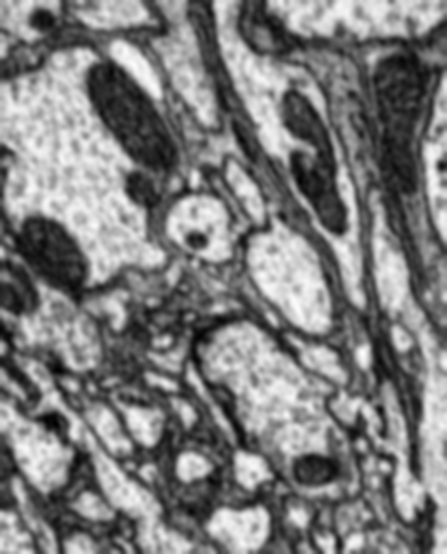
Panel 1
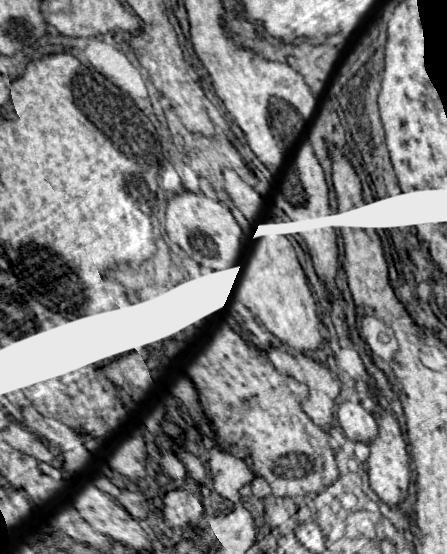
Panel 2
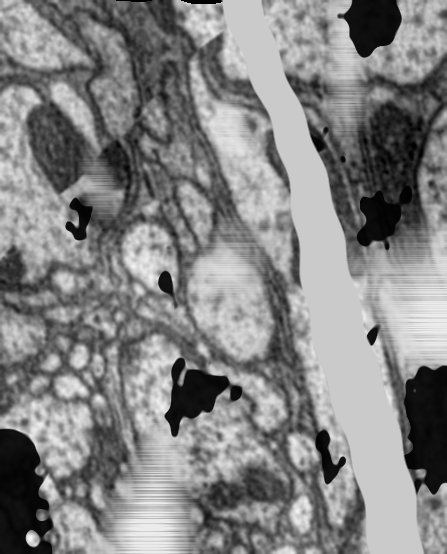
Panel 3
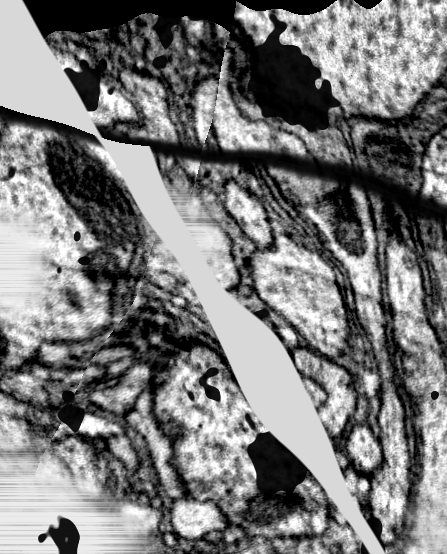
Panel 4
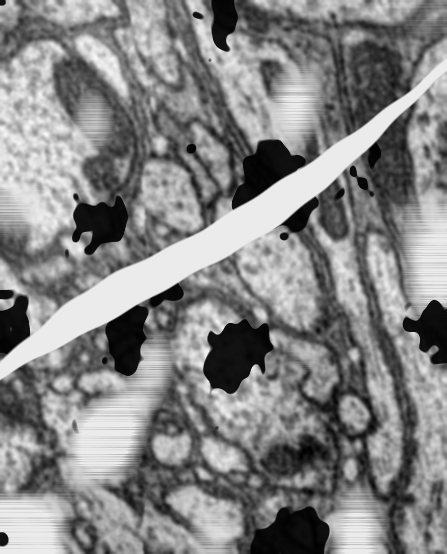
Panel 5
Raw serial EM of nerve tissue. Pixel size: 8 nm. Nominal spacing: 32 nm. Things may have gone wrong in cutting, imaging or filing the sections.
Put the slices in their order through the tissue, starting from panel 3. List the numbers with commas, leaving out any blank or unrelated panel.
3, 5, 4, 1, 2

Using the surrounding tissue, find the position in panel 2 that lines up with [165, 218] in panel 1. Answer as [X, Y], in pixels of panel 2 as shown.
[164, 214]

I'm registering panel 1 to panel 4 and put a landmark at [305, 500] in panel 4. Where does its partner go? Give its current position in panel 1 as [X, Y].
[341, 466]

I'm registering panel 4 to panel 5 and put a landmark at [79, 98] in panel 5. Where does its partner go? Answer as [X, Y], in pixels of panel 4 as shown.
[74, 181]

